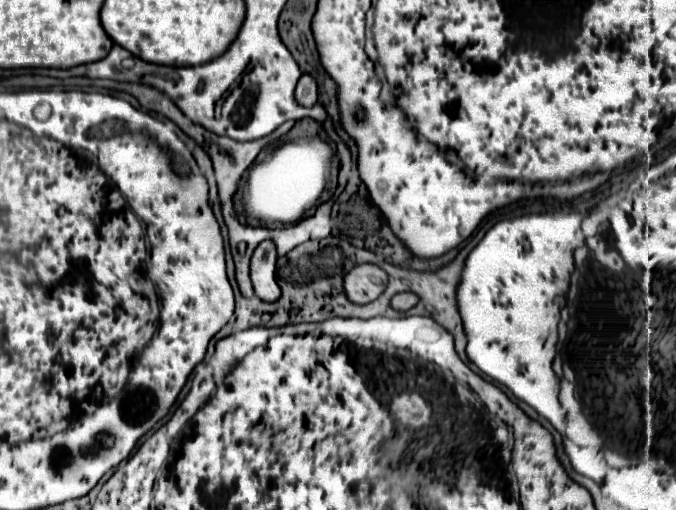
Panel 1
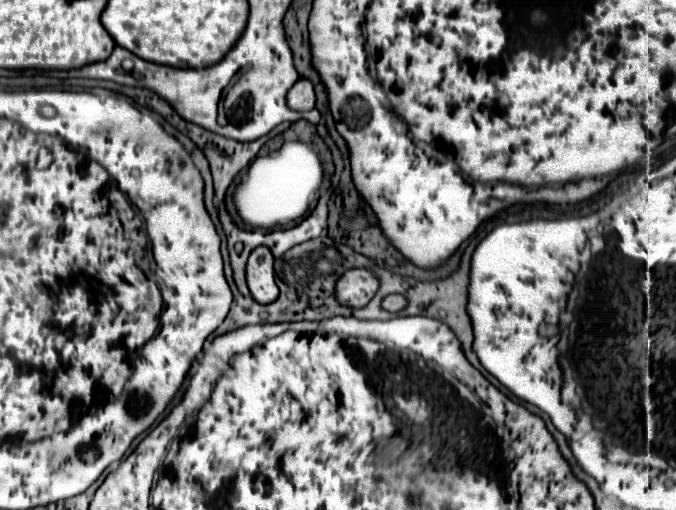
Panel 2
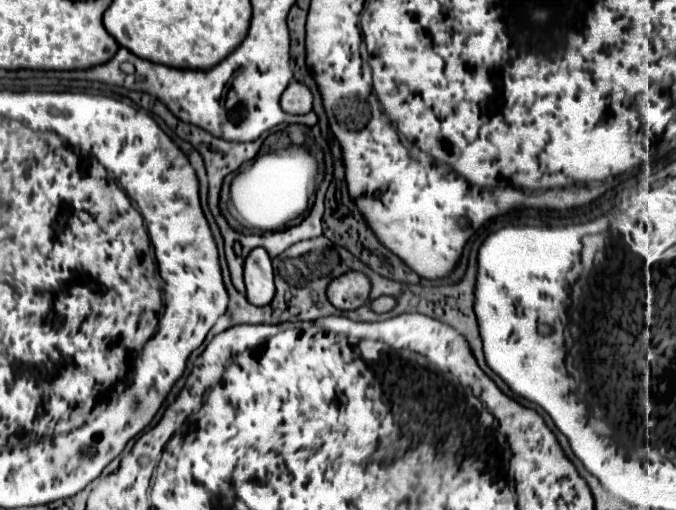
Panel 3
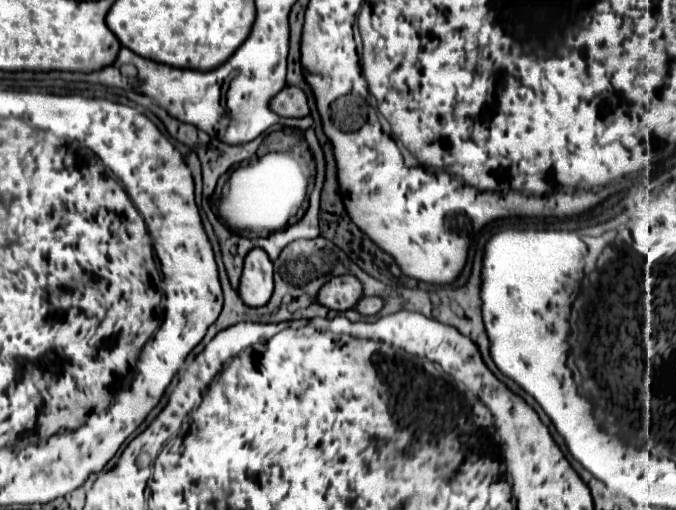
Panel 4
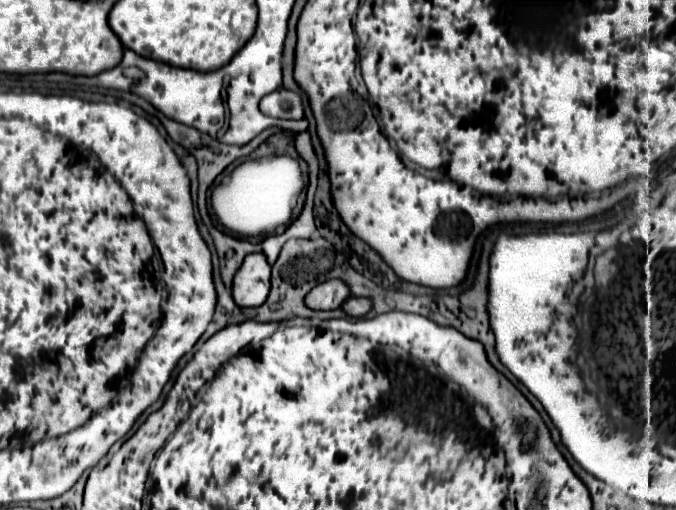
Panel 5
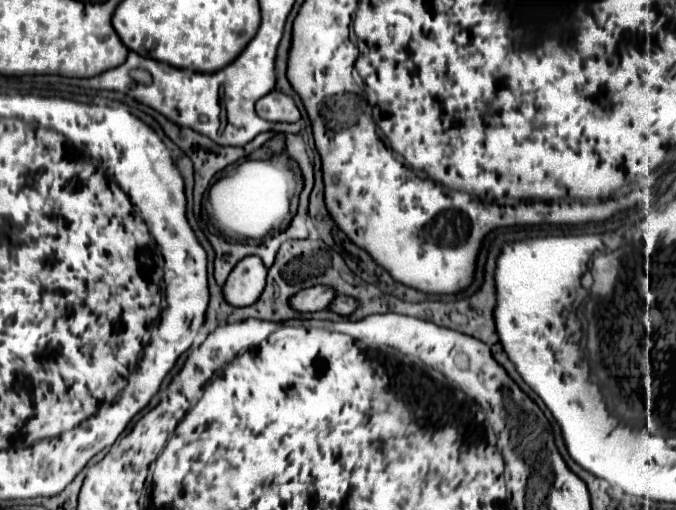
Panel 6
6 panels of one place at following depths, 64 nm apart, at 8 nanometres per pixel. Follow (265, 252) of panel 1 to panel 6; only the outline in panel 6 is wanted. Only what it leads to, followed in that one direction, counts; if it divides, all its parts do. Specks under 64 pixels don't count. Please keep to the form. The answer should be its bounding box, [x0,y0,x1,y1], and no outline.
[222,256,268,306]

